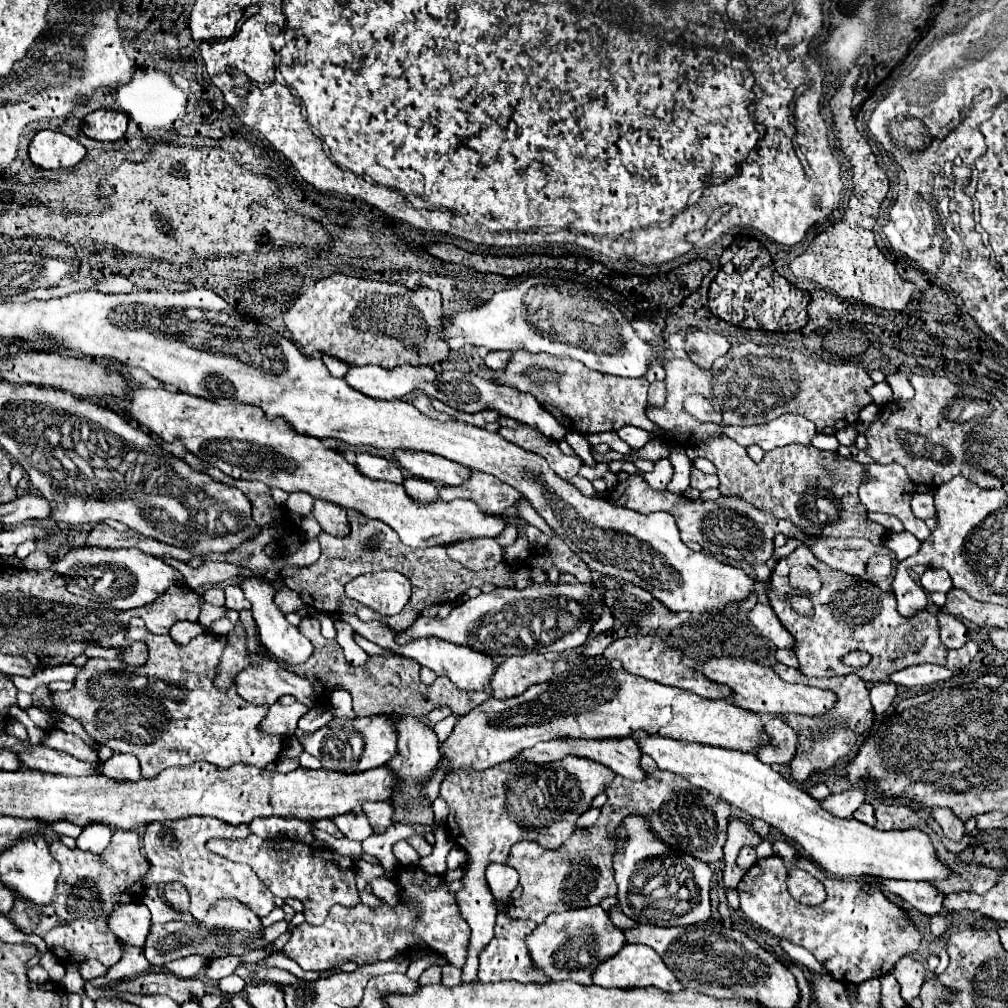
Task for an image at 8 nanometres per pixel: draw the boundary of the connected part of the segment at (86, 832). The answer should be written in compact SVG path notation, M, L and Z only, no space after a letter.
M87 824L81 832L81 836L77 838L77 848L81 850L89 850L89 852L95 852L95 854L101 854L105 852L105 846L109 846L111 842L111 834L113 830L105 824Z

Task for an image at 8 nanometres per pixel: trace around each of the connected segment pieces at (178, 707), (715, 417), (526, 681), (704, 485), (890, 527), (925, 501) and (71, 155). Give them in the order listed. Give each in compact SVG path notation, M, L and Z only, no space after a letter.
M139 617L130 620L127 636L135 641L147 642L149 660L143 666L131 666L121 660L89 658L87 664L77 672L75 686L69 692L49 694L55 712L79 720L85 732L97 744L109 746L115 754L135 754L141 764L143 778L153 778L163 768L185 766L199 760L211 762L219 768L229 768L235 764L251 764L257 768L265 768L267 764L273 764L279 758L285 746L285 736L265 734L259 728L269 708L249 704L237 692L219 692L213 686L219 654L223 652L227 642L225 636L205 632L193 638L189 644L185 644L185 648L181 648L181 644L173 644L169 634L149 634L144 621Z
M696 394L687 397L684 402L686 411L699 422L713 422L713 424L721 424L721 414L717 414L713 410L713 406L709 404L709 400L705 400L702 395Z
M525 654L507 658L493 674L493 696L507 700L523 694L529 686L549 682L553 678L553 660L543 654Z
M691 466L691 488L707 490L707 488L717 488L717 486L719 486L719 480L715 474L705 474L699 468Z
M869 512L869 518L877 524L881 524L887 531L899 533L904 531L902 522L895 516L884 513Z
M915 494L911 500L911 510L917 518L927 520L927 518L935 518L937 516L937 508L933 504L933 496L931 494Z
M41 130L29 144L31 162L41 168L73 168L85 158L87 150L75 138L53 132Z

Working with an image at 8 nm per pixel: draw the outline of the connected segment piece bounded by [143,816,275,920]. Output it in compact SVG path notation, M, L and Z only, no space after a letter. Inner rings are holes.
M207 816L153 822L147 826L143 836L147 860L151 864L149 872L143 878L143 884L151 886L151 884L181 882L191 896L189 912L197 920L203 920L209 914L209 910L217 904L217 900L223 898L237 898L241 900L241 904L249 906L257 916L267 916L275 908L275 904L273 904L273 894L269 892L269 888L265 888L265 884L261 884L259 876L245 864L231 862L227 858L215 856L209 850L205 850L205 842L209 838L245 838L245 836L249 836L247 824L231 826L217 818L207 818ZM163 834L169 834L169 842L167 840L163 842L165 838Z

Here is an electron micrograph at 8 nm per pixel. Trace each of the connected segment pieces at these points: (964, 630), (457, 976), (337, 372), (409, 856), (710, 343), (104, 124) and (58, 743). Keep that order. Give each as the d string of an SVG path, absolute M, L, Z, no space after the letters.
M939 612L937 620L939 620L939 628L941 628L941 640L947 648L961 648L963 644L967 644L969 628L961 620L957 620L955 616L945 614L945 612Z
M445 964L443 966L443 984L445 986L461 984L461 970L459 968L453 968L451 964Z
M323 356L323 362L325 362L325 366L329 368L329 372L331 372L333 376L337 376L337 378L343 378L343 376L347 374L347 370L349 370L349 366L347 366L345 362L341 362L341 360L333 358L333 356Z
M407 840L397 842L397 844L393 846L393 854L395 854L395 858L397 858L401 864L405 864L405 866L415 866L415 864L419 862L419 854L407 844Z
M697 330L697 332L689 332L687 338L685 338L685 352L689 354L691 362L697 364L697 366L703 368L703 370L709 370L711 364L713 364L719 356L725 356L725 354L727 354L727 350L729 350L729 342L727 342L721 334L717 334L717 332L701 332L701 330Z
M97 110L85 116L81 130L87 138L93 138L93 140L119 140L125 136L127 120L129 118L123 112Z
M47 730L43 744L61 752L67 752L71 756L75 756L77 760L97 760L97 754L75 734L67 734L63 730Z

